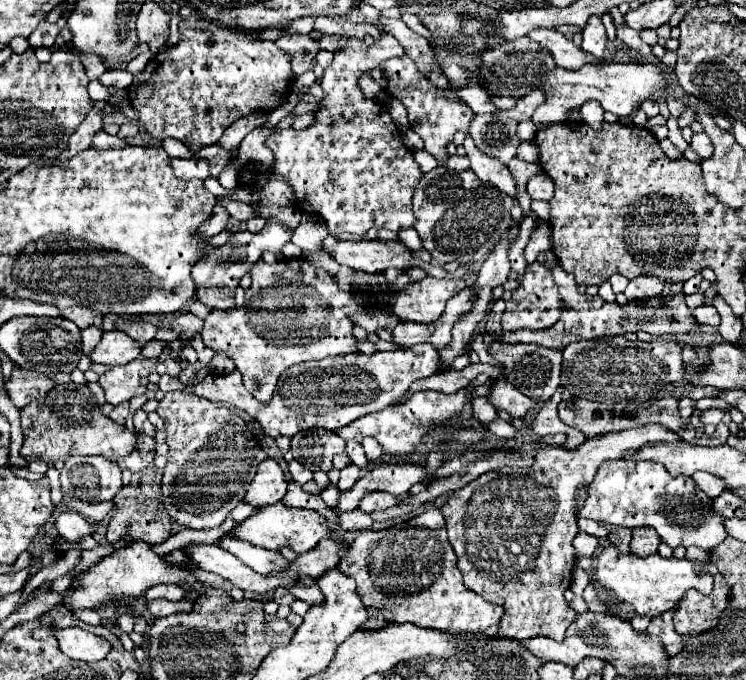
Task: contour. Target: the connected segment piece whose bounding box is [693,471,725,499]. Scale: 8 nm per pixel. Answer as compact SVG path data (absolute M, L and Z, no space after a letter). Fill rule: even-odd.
M703 471L695 473L693 479L695 479L695 483L697 483L707 495L711 495L711 499L715 499L715 497L725 489L721 479L715 479L715 475L709 475L709 473L703 473Z

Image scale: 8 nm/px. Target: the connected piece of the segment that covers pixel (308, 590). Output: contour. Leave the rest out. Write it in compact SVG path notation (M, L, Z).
M297 583L297 585L293 585L293 587L287 587L287 591L289 591L293 597L307 601L309 605L317 605L317 603L321 603L321 601L323 601L323 593L319 591L319 587L317 587L317 585L305 587L305 585Z

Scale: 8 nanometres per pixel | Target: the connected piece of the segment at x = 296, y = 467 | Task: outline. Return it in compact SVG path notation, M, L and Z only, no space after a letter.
M297 460L288 463L288 471L290 472L292 479L301 486L313 480L313 472L308 470Z

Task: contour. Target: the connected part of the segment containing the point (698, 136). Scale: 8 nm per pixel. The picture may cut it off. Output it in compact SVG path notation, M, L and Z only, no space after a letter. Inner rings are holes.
M695 133L689 145L691 145L691 149L693 149L701 159L711 157L711 153L713 153L713 143L711 143L711 139L709 139L705 133Z

